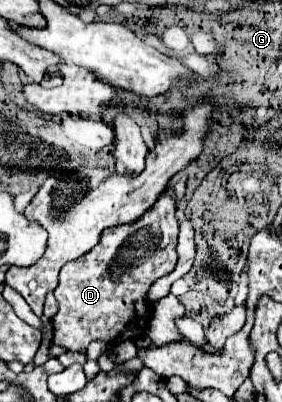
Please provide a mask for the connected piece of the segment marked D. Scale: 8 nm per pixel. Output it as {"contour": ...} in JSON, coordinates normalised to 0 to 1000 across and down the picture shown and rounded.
{"contour":[[[574,480],[539,520],[489,550],[369,575],[355,604],[326,624],[234,654],[213,674],[206,714],[191,724],[206,779],[184,789],[184,853],[234,873],[305,878],[326,848],[418,858],[447,843],[496,843],[518,828],[504,818],[518,818],[532,794],[539,749],[518,739],[532,709],[624,664],[624,595],[624,515],[596,480]]]}

